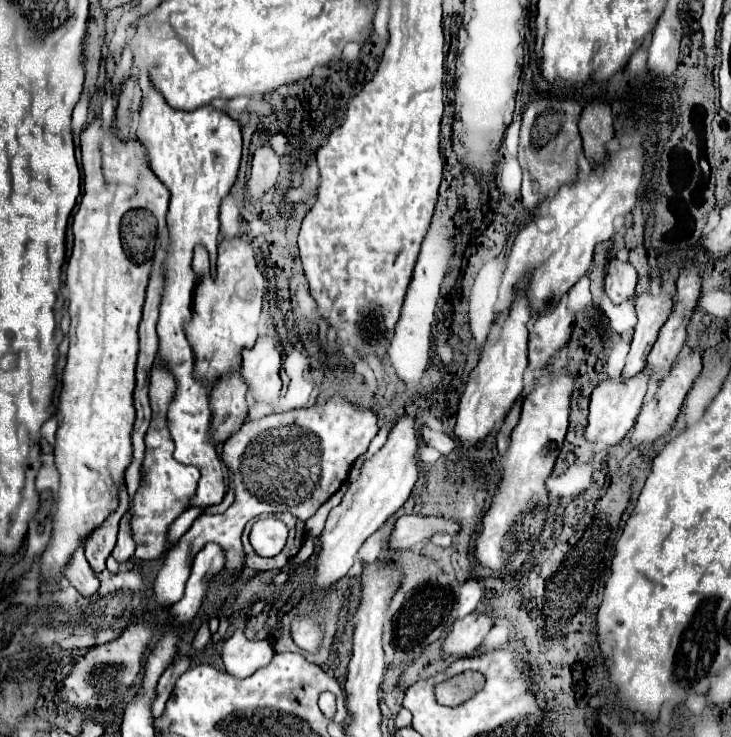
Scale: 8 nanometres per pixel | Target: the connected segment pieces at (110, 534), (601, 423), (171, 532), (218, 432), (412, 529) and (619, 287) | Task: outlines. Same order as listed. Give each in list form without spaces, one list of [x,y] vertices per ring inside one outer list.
[[[122,487],[120,491],[120,507],[116,509],[116,513],[112,513],[104,525],[100,529],[96,529],[88,539],[86,539],[86,559],[92,567],[92,571],[100,573],[106,569],[106,559],[114,549],[116,543],[116,533],[118,533],[118,523],[120,517],[126,513],[128,509],[128,495],[126,495],[126,487]]]
[[[646,371],[638,373],[636,377],[632,377],[628,381],[622,381],[620,377],[612,379],[612,381],[610,379],[602,381],[592,391],[592,397],[590,397],[590,415],[588,415],[588,427],[586,427],[584,437],[590,443],[602,443],[604,447],[618,445],[636,423],[636,417],[642,409],[642,401],[646,395],[646,387],[648,387]]]
[[[192,507],[192,509],[186,509],[176,521],[172,521],[170,529],[168,529],[168,545],[176,545],[180,541],[180,537],[186,533],[186,529],[192,525],[192,521],[202,513],[202,509],[198,507]]]
[[[240,371],[230,373],[214,383],[210,389],[210,409],[210,441],[214,441],[214,445],[220,445],[248,419],[246,383],[242,381]]]
[[[402,515],[394,531],[388,539],[388,545],[392,551],[398,549],[408,549],[416,543],[428,541],[434,533],[438,531],[448,531],[450,535],[456,535],[460,531],[460,525],[442,517],[424,517],[424,515]]]
[[[612,259],[606,267],[606,295],[614,305],[620,305],[622,301],[628,301],[634,297],[638,275],[636,269],[626,261]]]

